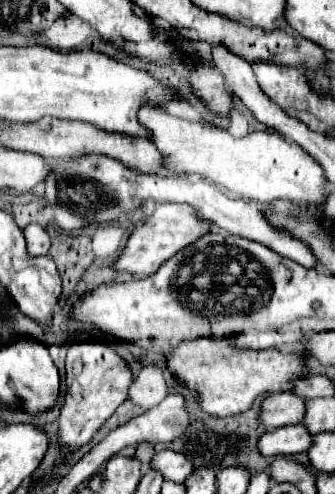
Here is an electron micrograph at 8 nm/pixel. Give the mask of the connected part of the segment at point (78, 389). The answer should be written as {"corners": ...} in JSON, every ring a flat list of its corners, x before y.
{"corners":[[76,340,66,356,66,400,58,422,58,440,62,446,76,450,84,446,114,410,128,398,132,384,130,364,116,352,98,352,94,342]]}

